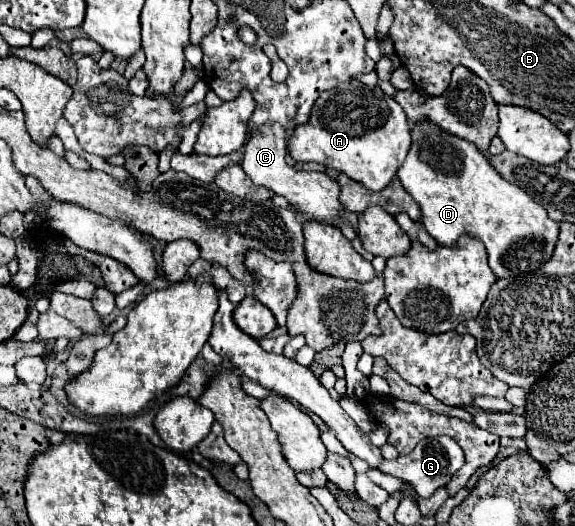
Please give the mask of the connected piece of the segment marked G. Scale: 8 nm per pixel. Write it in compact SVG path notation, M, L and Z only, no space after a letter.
M438 436L438 438L426 438L422 440L410 454L398 456L396 460L382 460L378 464L378 470L384 474L390 474L394 478L400 478L402 482L408 482L414 486L416 494L422 498L428 498L436 488L442 488L450 482L452 474L460 470L464 464L464 452L462 448L448 436Z

